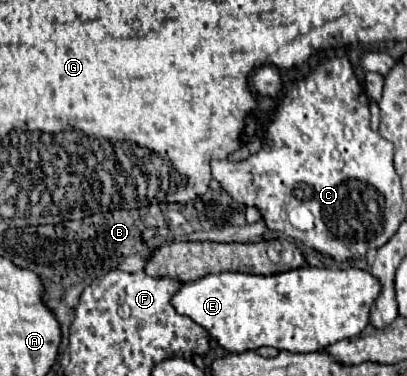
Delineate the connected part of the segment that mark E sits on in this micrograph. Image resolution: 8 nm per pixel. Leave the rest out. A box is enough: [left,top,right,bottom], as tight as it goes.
[171,267,381,353]

